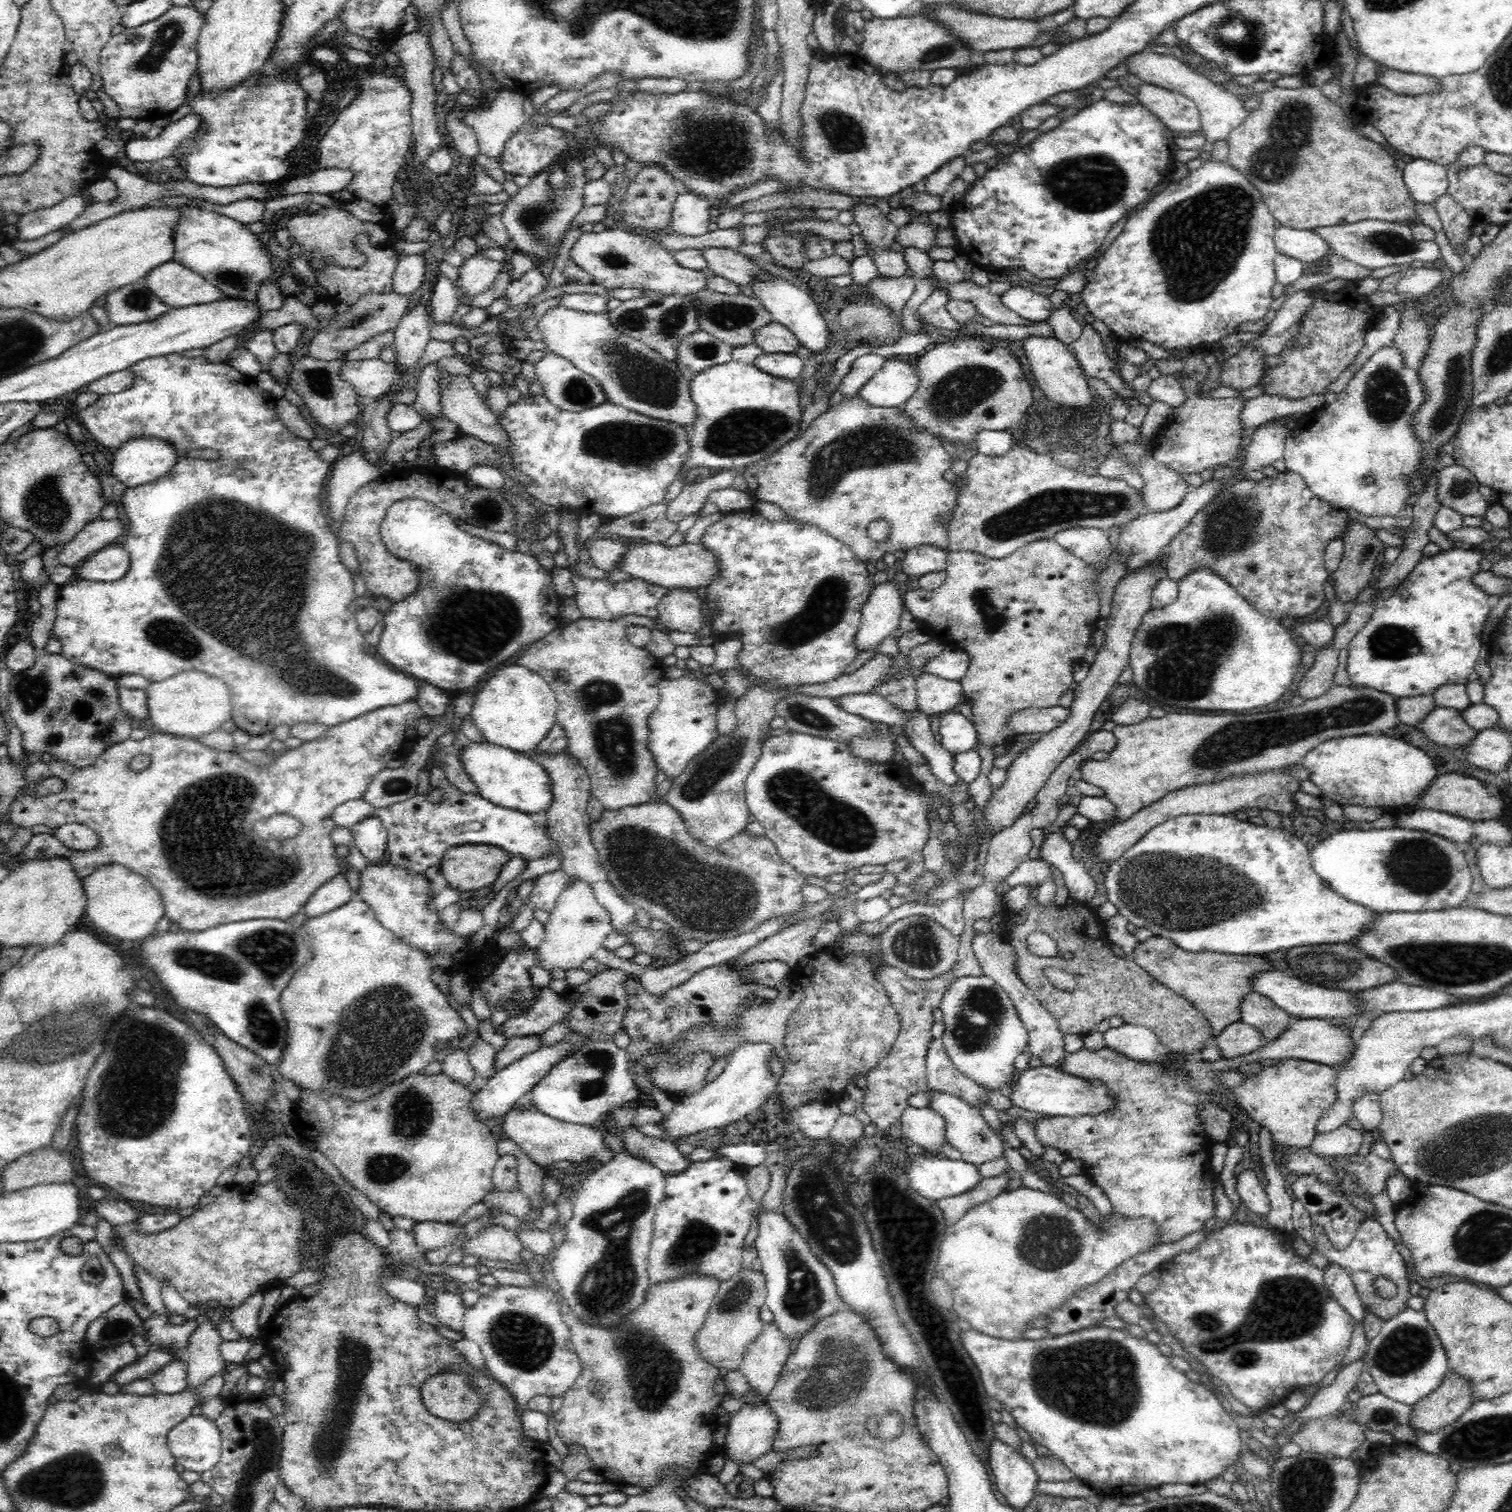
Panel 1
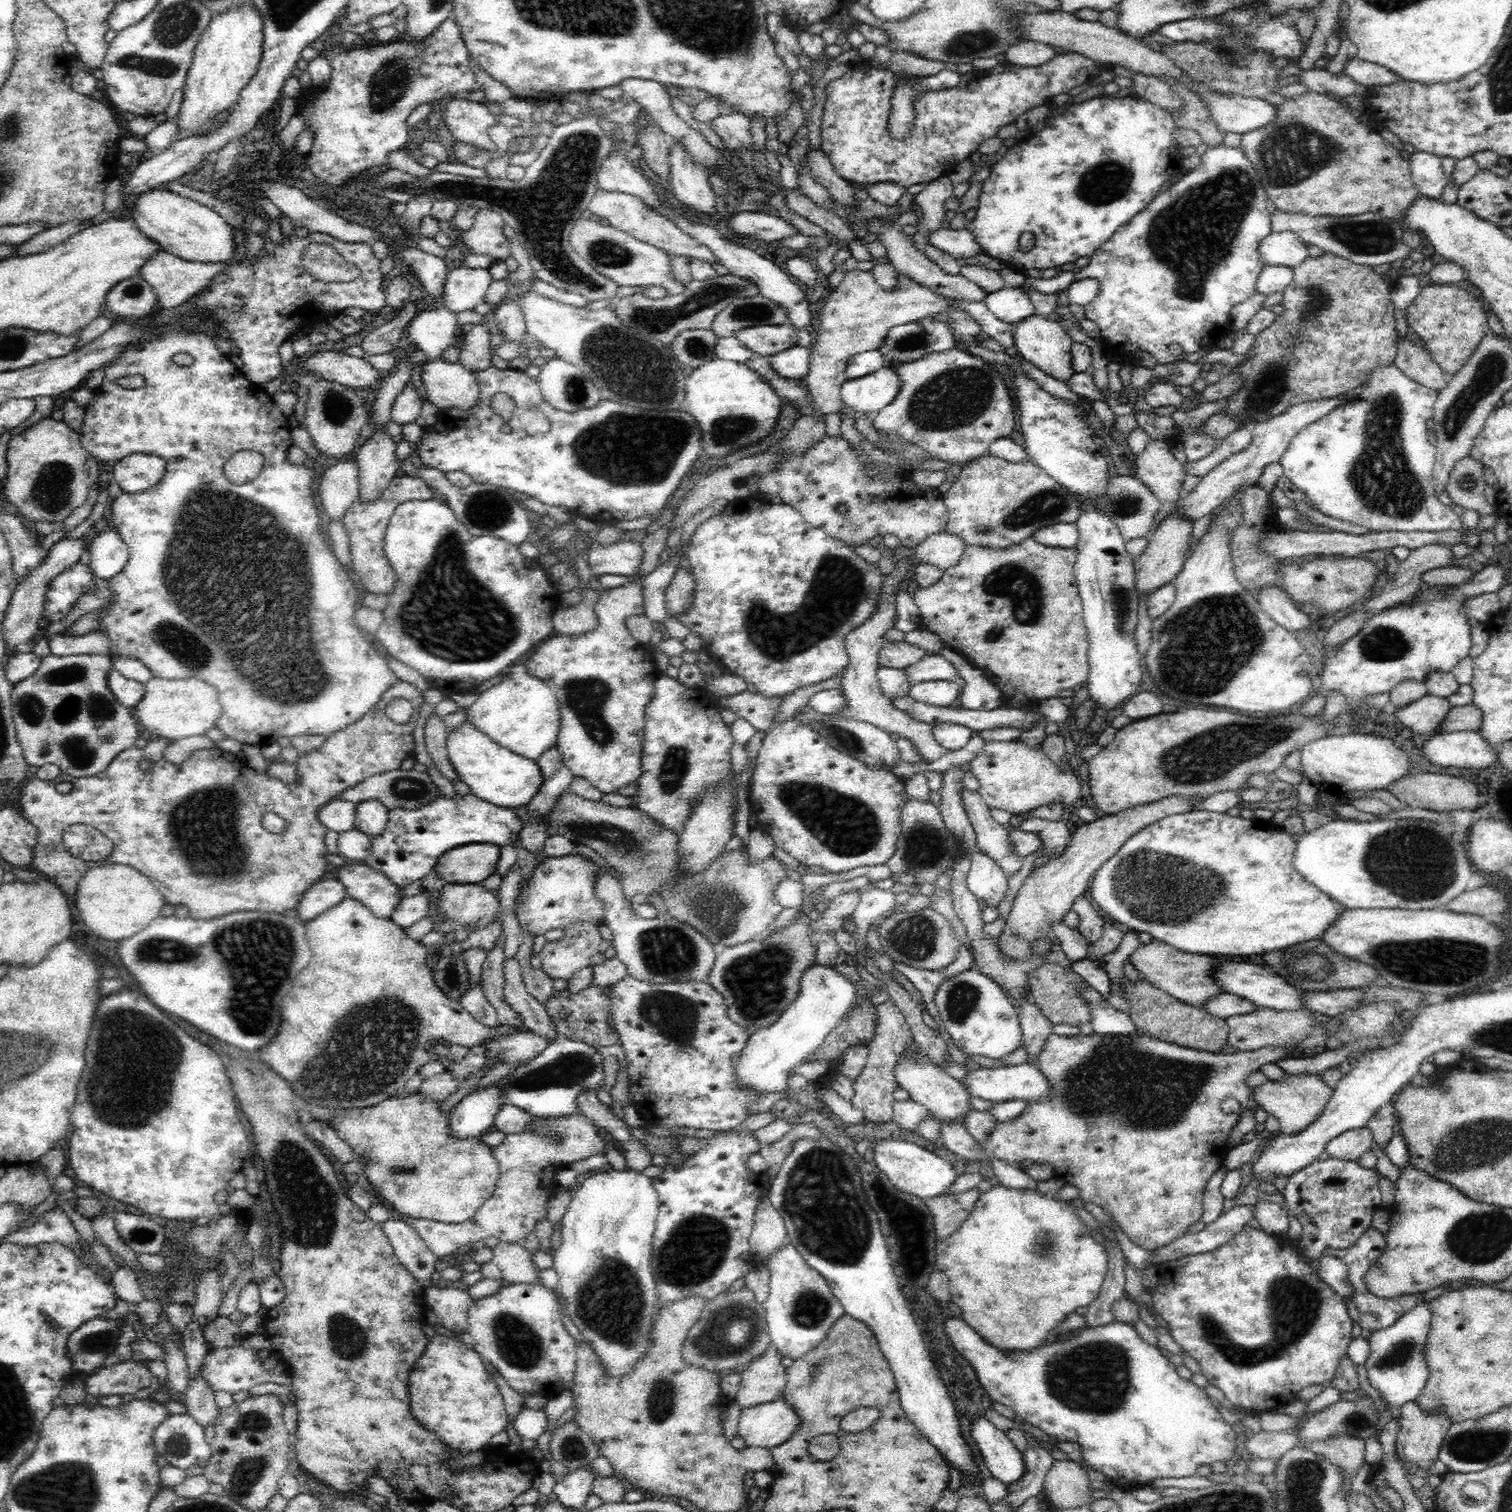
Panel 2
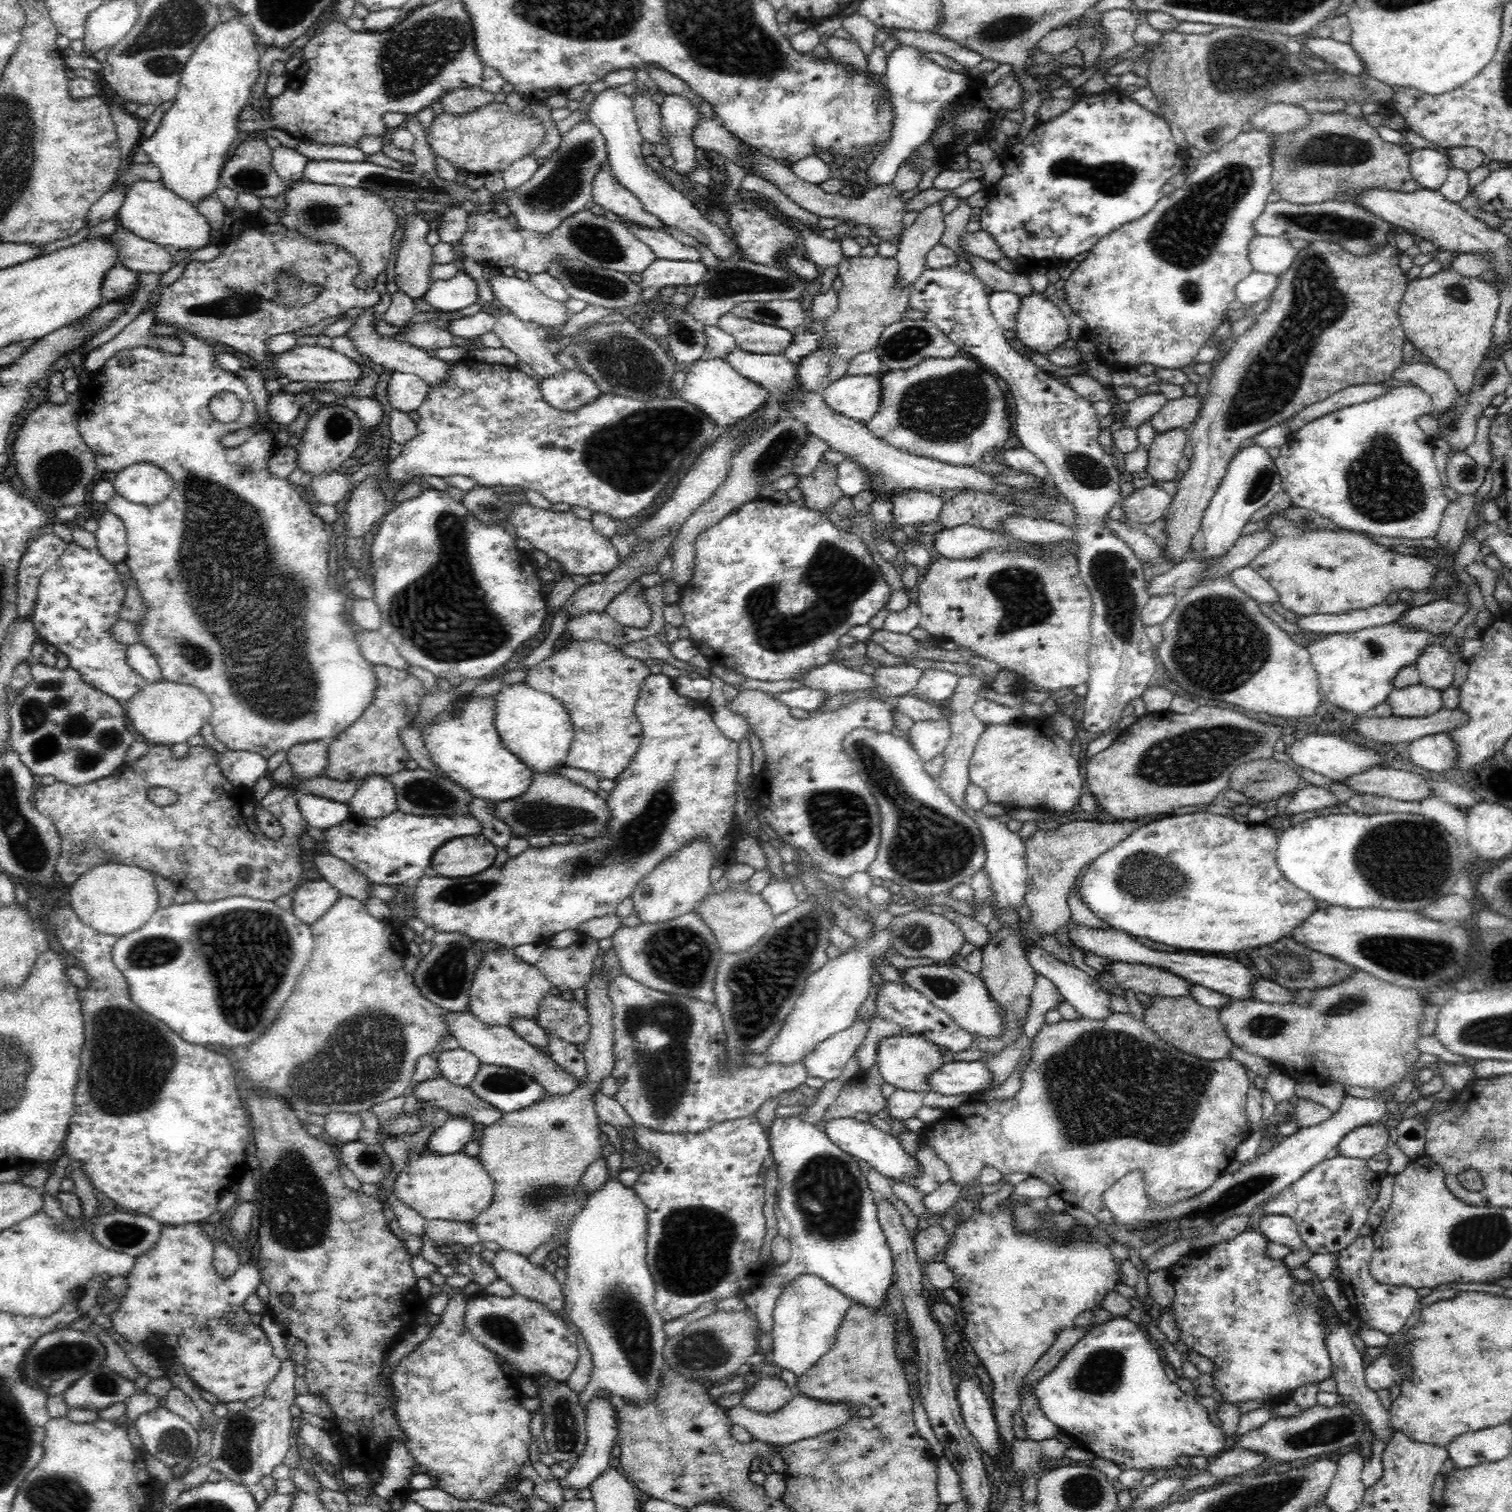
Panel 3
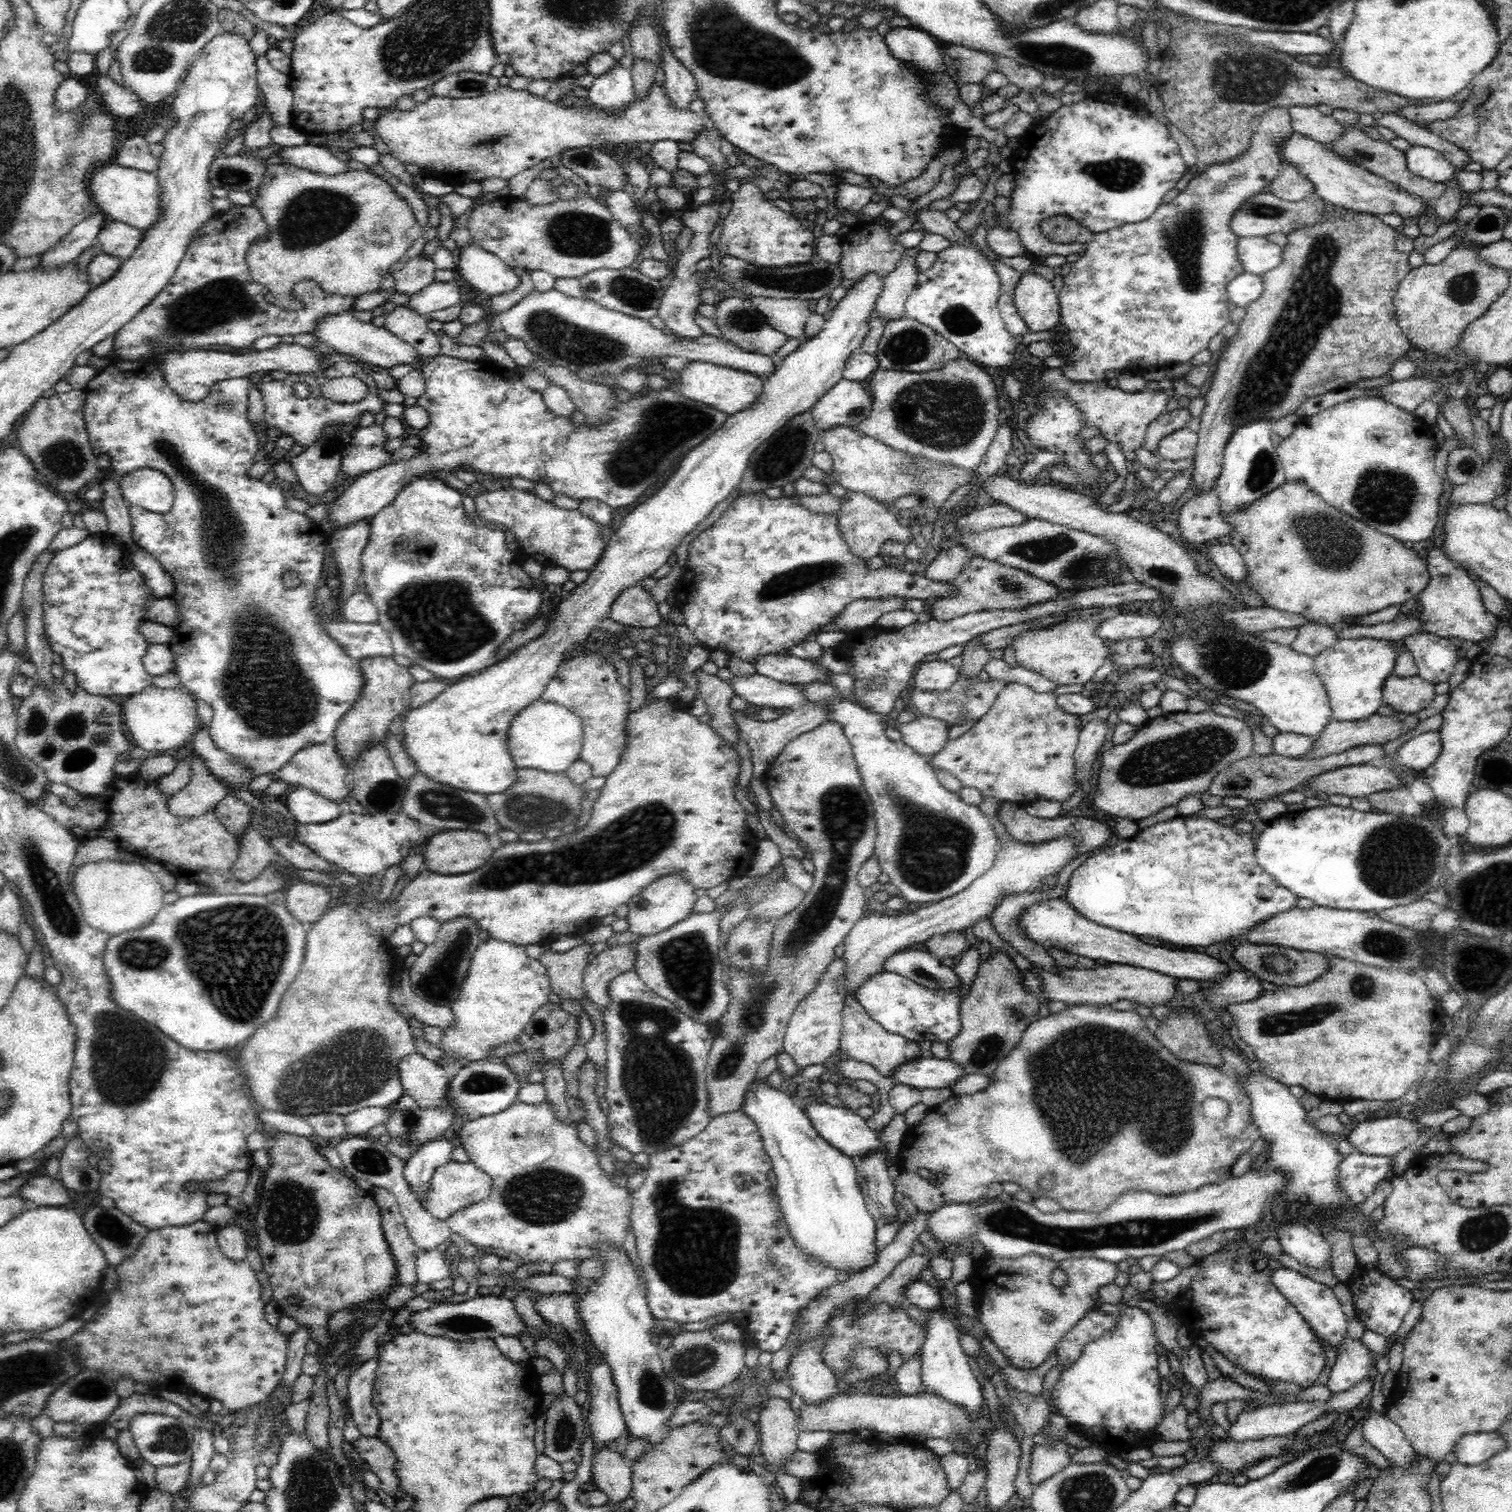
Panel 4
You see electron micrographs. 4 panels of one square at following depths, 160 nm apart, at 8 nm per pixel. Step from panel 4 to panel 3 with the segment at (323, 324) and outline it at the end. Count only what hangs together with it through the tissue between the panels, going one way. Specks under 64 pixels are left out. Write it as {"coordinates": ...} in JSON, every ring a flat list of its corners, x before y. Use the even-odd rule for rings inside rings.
{"coordinates":[[365,312,360,314,355,323,348,329,346,335,352,340,356,351,374,364,380,364,391,372,400,371,419,376,427,386,436,386,444,380,444,374,448,372,448,363,436,357,429,356,423,349,402,343,396,336,384,336,377,332,373,324,373,313]]}

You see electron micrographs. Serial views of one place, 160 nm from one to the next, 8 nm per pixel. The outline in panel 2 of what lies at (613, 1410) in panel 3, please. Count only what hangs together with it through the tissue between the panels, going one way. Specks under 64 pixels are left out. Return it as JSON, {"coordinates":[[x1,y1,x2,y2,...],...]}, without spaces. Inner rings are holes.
{"coordinates":[[588,1465,557,1476,553,1486,557,1501,561,1502,566,1508,584,1510,585,1502,588,1494,591,1493,596,1477,597,1475]]}

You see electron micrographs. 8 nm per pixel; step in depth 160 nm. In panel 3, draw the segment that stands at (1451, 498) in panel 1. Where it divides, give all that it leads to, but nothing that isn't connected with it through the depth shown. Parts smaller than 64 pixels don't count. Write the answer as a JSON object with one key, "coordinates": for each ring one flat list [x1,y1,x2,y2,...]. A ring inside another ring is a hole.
{"coordinates":[[1465,450,1449,455,1446,474,1449,486,1458,494,1477,492,1485,480,1485,467,1476,462]]}

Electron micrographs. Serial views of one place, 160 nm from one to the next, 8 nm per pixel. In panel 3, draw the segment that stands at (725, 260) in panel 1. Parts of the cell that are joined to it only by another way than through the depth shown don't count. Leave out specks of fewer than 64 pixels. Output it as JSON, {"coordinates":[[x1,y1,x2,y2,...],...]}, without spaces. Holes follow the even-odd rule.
{"coordinates":[[607,161,598,166,592,180,592,197,596,210,613,212,620,219,646,226,650,229,664,229,665,226,654,214,644,210,643,204,633,192,622,186,613,175]]}

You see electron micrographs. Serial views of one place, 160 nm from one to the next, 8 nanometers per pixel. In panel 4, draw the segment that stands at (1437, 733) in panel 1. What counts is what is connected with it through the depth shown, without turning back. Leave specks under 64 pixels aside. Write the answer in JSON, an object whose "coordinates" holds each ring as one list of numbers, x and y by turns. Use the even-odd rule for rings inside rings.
{"coordinates":[[1390,672,1381,690,1383,703,1398,713,1416,715,1420,710,1432,704,1435,698,1435,686,1420,676,1398,677]]}

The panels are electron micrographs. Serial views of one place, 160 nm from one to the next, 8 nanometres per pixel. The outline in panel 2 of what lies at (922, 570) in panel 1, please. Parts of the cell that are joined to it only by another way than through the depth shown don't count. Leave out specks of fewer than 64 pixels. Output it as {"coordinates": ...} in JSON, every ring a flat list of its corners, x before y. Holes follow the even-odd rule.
{"coordinates":[[944,530,929,536,918,546,909,549,907,556,913,565,927,562,946,570,950,566,956,566,967,546,968,544,960,537],[905,561,885,577,883,589,879,596,879,608,871,616,870,620,864,622,862,626,855,628,845,636,845,649,849,658,849,663,843,672,842,683,839,690,842,692,843,708,835,713,835,718,839,720,846,720,847,722,866,722,880,728,886,733,900,734,902,738,908,738,920,752,922,759,925,762,932,763,942,758,949,751,942,748,936,743,932,736,933,726,924,724,922,722,914,721,908,717,904,712,897,710,883,695,882,686,876,676,877,671,880,670,878,659,880,648,884,643,882,636,892,628,894,624,894,616,896,616,895,596,898,588,900,588,900,581,904,578,906,570,908,570,910,562]]}

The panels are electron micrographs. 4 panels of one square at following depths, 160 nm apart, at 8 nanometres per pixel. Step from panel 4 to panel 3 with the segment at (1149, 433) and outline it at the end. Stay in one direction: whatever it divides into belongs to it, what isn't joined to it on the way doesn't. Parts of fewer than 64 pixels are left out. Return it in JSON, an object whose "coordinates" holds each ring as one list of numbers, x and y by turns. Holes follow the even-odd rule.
{"coordinates":[[1196,396,1169,400,1149,420,1155,434,1162,434,1180,427,1190,428,1198,418,1202,399]]}

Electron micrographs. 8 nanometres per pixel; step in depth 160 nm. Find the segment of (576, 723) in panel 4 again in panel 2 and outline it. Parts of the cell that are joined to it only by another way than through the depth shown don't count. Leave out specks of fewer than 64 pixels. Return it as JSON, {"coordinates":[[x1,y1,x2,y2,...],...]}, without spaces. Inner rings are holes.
{"coordinates":[[524,663,520,666,513,665,507,672,508,678,504,678,496,686,480,693,480,697,470,706,467,720,492,738,492,741,499,746,537,762,542,754,546,754,546,750,552,750,552,746,557,746,557,736,560,734,560,726,562,726,559,702,546,683,527,673]]}

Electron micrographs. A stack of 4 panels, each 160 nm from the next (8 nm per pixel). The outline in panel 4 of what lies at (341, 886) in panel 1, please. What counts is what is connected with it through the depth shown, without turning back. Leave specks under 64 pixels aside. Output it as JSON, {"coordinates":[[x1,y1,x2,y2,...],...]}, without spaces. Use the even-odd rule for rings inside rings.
{"coordinates":[[300,882,291,885,285,895,284,904,290,914,302,923,315,923,328,908,330,895,322,884]]}

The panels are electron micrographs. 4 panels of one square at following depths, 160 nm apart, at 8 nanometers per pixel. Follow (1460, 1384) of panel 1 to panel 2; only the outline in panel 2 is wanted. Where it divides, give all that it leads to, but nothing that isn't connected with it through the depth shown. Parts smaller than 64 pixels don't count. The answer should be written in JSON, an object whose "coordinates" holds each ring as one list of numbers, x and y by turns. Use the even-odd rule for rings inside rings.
{"coordinates":[[1414,1401,1404,1403,1400,1414,1399,1430,1396,1434,1396,1450,1394,1453,1404,1469,1404,1476,1410,1482,1411,1468,1415,1467,1421,1469,1424,1472,1424,1476,1430,1479,1428,1471,1432,1470,1433,1463,1439,1458,1440,1448,1442,1448,1444,1437,1451,1425,1450,1421,1444,1415,1426,1413]]}

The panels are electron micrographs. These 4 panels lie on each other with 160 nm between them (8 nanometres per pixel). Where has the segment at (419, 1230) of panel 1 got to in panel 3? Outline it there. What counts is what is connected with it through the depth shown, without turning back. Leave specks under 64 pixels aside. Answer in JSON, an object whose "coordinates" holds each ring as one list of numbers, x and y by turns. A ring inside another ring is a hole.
{"coordinates":[[598,961,590,978,584,982,585,1008,588,1011,588,1025,590,1025,582,1052,587,1064,587,1079,578,1088,572,1089,570,1094,546,1095,532,1102,530,1106,502,1114,500,1118,496,1118,496,1122,492,1122,490,1126,484,1126,478,1139,477,1158,484,1171,492,1178,494,1192,492,1203,469,1222,428,1221,426,1233,434,1241,436,1248,456,1244,462,1249,467,1249,492,1242,502,1250,517,1252,527,1257,540,1246,555,1244,555,1249,568,1246,568,1232,570,1232,573,1217,584,1211,584,1208,588,1206,588,1200,596,1194,596,1190,581,1193,582,1191,577,1187,590,1163,602,1157,602,1146,598,1139,601,1130,596,1121,592,1092,594,1088,600,1087,600,1080,604,1076,610,1076,614,1062,614,1003,608,992,610,980,612,978]]}

